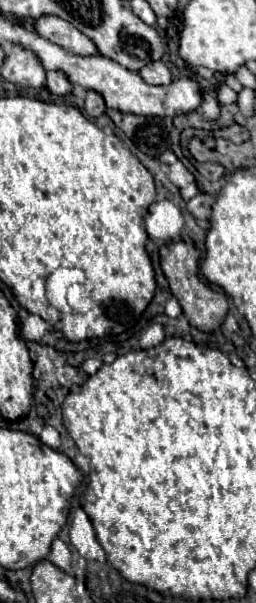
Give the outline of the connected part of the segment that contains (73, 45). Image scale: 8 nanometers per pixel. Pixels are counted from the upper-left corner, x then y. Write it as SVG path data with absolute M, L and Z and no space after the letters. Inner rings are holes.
M42 16L40 20L36 20L36 30L42 38L50 40L52 44L58 44L70 54L76 54L76 56L98 54L96 44L86 34L82 34L78 28L74 28L66 20L60 20L58 16Z

